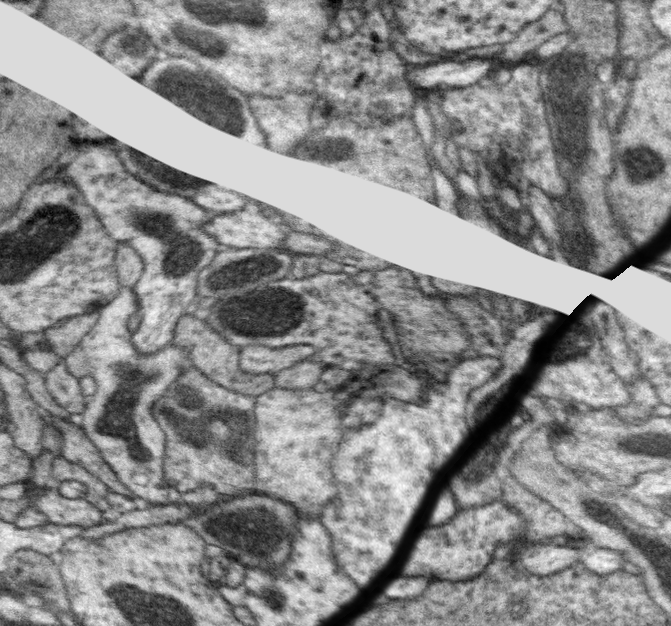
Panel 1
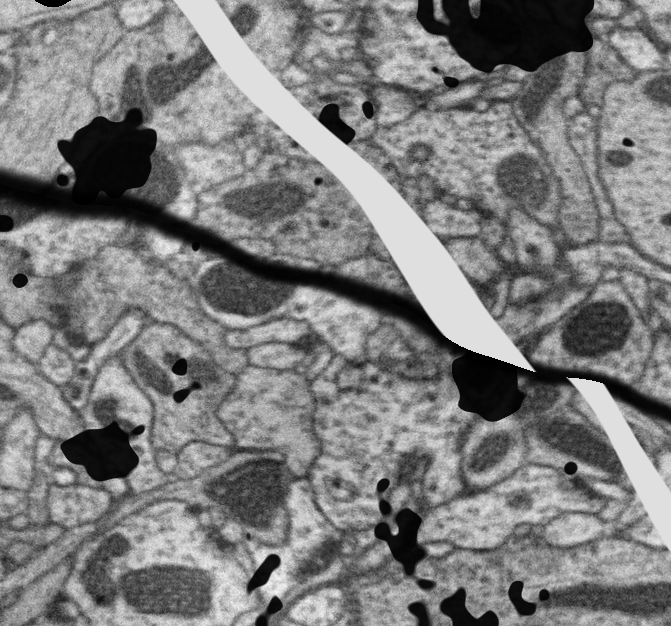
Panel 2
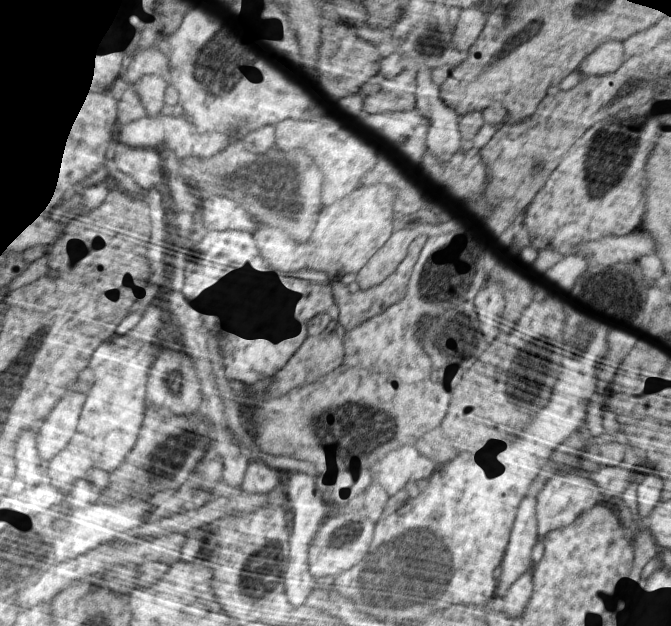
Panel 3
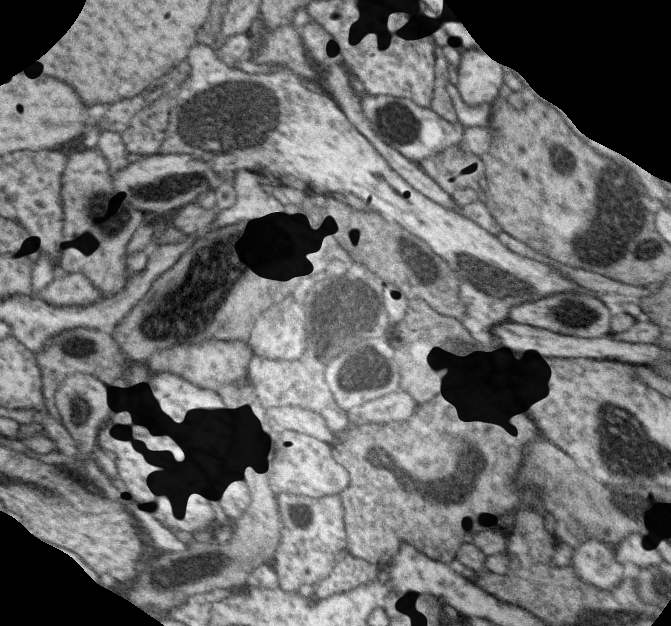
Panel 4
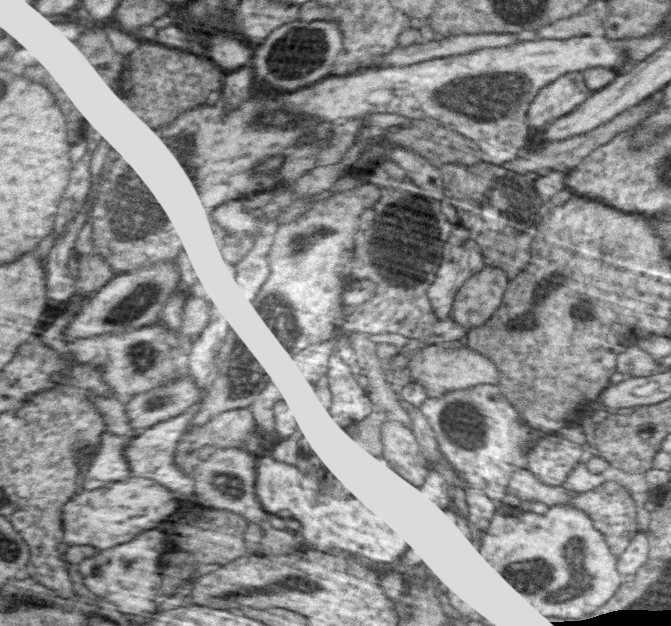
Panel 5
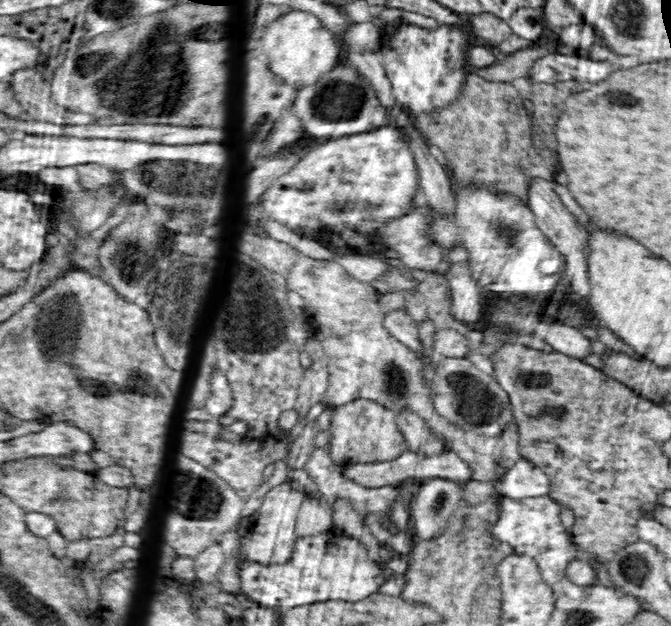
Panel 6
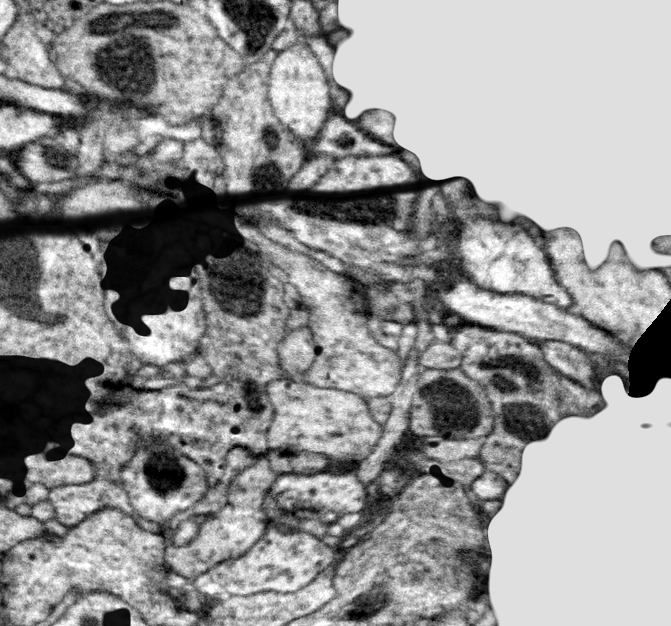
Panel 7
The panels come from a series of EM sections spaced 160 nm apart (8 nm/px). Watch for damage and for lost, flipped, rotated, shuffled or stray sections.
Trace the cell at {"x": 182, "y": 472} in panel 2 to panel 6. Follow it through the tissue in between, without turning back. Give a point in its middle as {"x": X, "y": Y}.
{"x": 187, "y": 505}

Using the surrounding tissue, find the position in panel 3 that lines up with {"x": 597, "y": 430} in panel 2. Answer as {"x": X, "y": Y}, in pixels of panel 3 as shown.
{"x": 136, "y": 508}

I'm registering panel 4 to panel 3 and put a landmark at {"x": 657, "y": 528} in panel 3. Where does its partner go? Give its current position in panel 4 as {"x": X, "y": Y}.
{"x": 470, "y": 67}

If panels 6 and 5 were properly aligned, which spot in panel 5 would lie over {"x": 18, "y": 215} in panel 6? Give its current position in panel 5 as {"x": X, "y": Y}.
{"x": 643, "y": 123}

